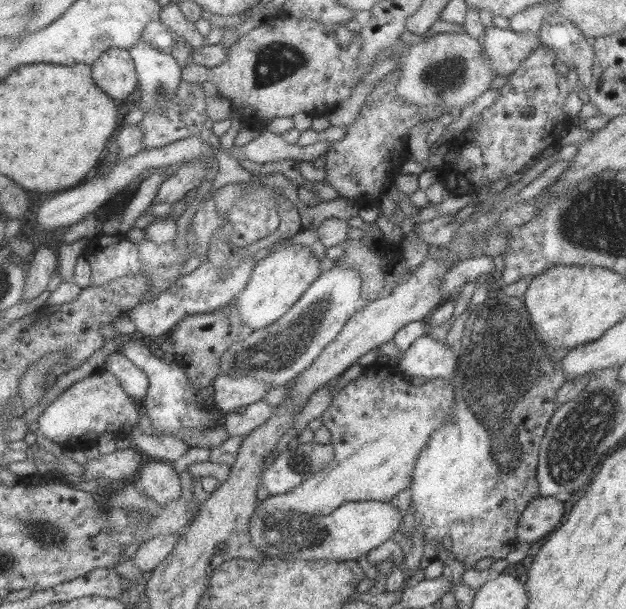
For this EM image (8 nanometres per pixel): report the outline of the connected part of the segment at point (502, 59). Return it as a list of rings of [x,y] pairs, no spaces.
[[[485,27],[480,38],[485,59],[498,77],[509,76],[520,67],[526,56],[542,45],[539,35],[522,36],[513,30],[500,27]]]

